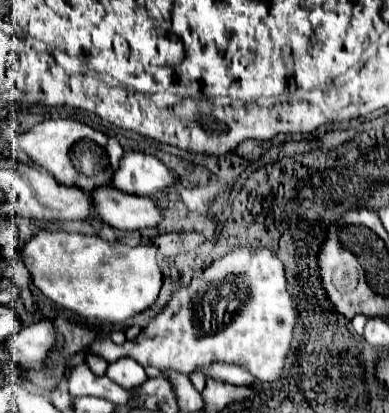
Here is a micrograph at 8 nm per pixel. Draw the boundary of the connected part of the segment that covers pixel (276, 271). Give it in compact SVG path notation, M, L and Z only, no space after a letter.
M236 247L228 255L214 261L210 267L202 269L198 275L192 277L188 285L182 285L172 297L168 299L166 307L140 331L134 341L126 341L124 345L114 345L110 339L94 341L88 351L102 355L110 363L120 357L132 357L142 367L158 367L174 369L180 373L190 373L198 365L206 365L210 361L236 361L246 363L248 369L264 383L276 383L282 379L282 369L288 353L294 349L294 337L300 327L300 317L294 309L292 297L286 287L284 267L276 259L270 247L250 249L250 247Z

